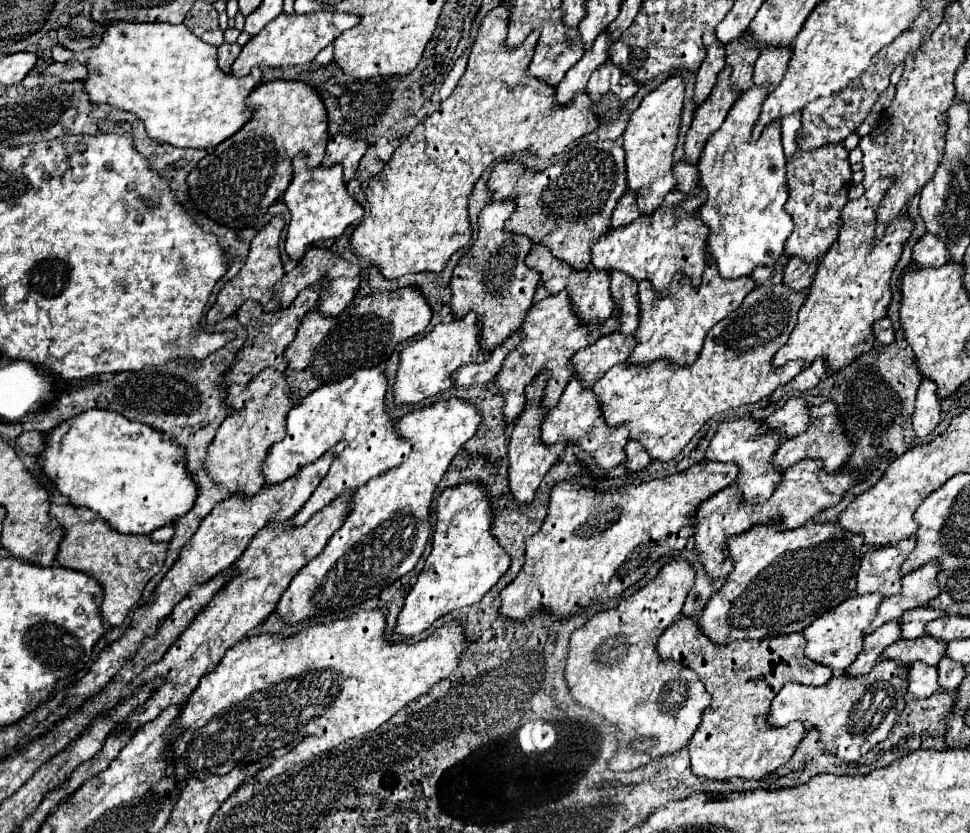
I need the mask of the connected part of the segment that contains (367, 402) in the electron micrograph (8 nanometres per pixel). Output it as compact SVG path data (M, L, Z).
M360 369L340 383L328 383L312 391L298 405L294 405L286 417L286 437L268 449L266 459L260 465L264 487L278 485L296 475L304 465L322 457L336 443L346 441L346 449L332 461L330 471L320 481L312 497L290 519L294 527L304 525L316 511L330 505L344 493L354 493L370 479L388 473L396 465L404 463L410 453L410 443L396 435L394 423L384 407L386 377L380 369Z

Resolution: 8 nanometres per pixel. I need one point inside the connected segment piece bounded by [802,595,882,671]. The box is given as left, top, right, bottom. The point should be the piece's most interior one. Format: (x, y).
(834, 640)

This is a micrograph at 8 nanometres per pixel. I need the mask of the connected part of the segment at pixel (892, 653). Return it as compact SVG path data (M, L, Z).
M928 635L918 637L914 641L896 641L890 647L884 649L884 655L880 659L890 659L890 661L898 661L900 665L908 667L916 661L922 661L926 665L936 667L938 661L942 659L942 653L946 649L944 641L932 639Z

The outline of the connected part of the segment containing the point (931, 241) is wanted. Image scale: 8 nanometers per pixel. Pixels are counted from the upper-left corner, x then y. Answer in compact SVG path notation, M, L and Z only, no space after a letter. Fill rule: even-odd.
M926 233L912 247L912 261L918 267L926 269L926 267L942 267L944 263L950 261L950 257L946 253L946 245L938 241L938 237L932 237L930 233Z

